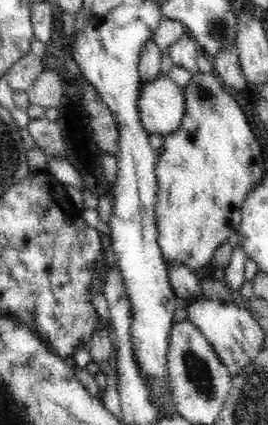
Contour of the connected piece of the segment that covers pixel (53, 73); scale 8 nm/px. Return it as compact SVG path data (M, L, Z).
M44 69L25 92L29 103L40 105L43 108L58 108L63 96L59 72L54 69Z

